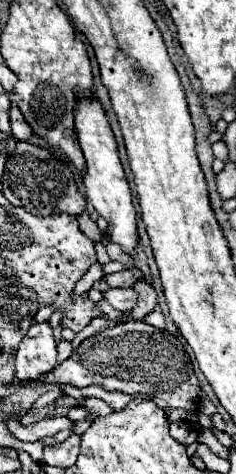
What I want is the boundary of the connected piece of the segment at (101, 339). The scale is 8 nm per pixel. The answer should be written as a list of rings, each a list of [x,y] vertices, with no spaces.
[[[127,320],[123,324],[117,324],[113,328],[107,328],[85,342],[71,354],[69,360],[65,360],[61,366],[45,374],[41,380],[35,382],[19,382],[17,386],[37,386],[37,384],[73,384],[77,388],[85,388],[91,384],[103,386],[111,392],[125,392],[129,396],[133,394],[147,394],[149,398],[161,398],[167,402],[169,410],[181,408],[187,412],[197,414],[199,408],[199,380],[193,372],[193,364],[173,334],[167,334],[165,330],[153,328],[145,322]]]

